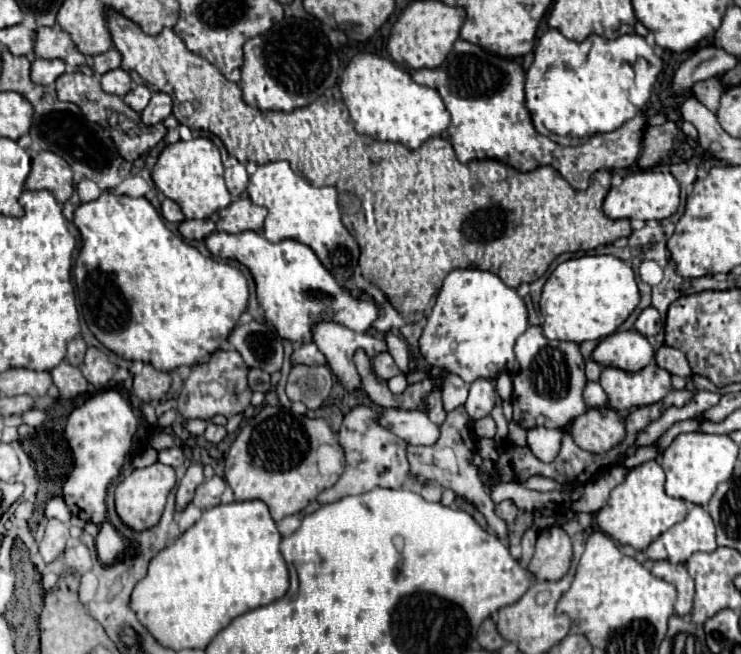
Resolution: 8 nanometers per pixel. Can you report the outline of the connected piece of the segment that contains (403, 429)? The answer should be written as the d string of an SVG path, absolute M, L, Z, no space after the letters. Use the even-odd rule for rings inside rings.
M381 409L379 425L393 431L411 445L431 445L439 437L439 427L431 423L429 417L421 411Z

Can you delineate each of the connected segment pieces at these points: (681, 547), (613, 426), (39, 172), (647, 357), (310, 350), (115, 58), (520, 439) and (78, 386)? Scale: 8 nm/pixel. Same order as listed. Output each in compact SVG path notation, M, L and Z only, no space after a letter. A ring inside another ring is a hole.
M689 505L687 517L659 535L645 553L651 561L665 559L669 563L685 563L697 551L715 549L715 525L711 515L699 505Z
M611 407L589 409L583 415L575 417L569 433L573 441L591 453L607 453L611 447L623 441L623 419Z
M39 151L31 159L31 173L25 181L25 189L47 189L59 203L65 203L73 193L69 163L53 151Z
M623 331L605 337L593 351L593 359L601 365L617 367L623 371L641 371L655 357L655 349L639 331Z
M299 343L299 345L293 345L291 363L293 365L327 365L327 359L315 347L315 343Z
M111 47L109 51L93 57L95 75L103 75L103 73L107 73L111 69L117 69L119 65L121 65L121 55L119 55L119 51L115 47Z
M509 421L509 441L515 445L525 445L525 429L515 421Z
M61 361L55 369L51 369L51 377L63 399L73 399L73 397L85 393L87 385L89 385L87 379L83 377L83 373L67 361Z

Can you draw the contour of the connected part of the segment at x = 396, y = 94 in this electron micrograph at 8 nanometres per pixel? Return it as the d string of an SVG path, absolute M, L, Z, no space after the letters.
M378 54L355 55L341 77L339 89L355 129L359 133L373 135L379 141L395 141L409 149L417 149L429 137L441 135L451 121L449 111L435 89L417 85L405 69L397 67L390 58Z

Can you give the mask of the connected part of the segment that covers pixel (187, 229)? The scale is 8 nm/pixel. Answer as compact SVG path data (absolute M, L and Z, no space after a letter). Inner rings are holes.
M187 219L179 225L179 231L189 241L193 241L193 239L203 241L211 233L215 233L215 223L213 223L213 219Z

